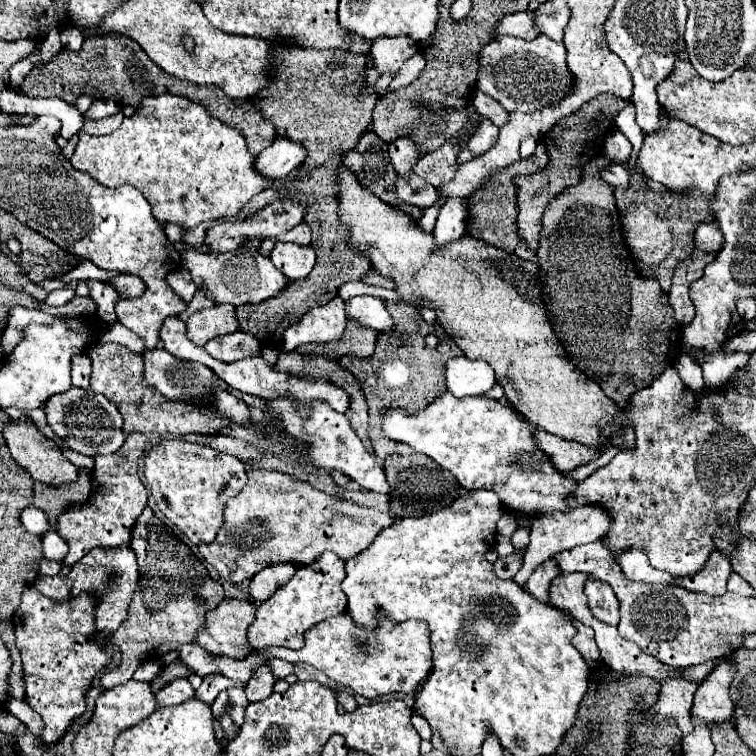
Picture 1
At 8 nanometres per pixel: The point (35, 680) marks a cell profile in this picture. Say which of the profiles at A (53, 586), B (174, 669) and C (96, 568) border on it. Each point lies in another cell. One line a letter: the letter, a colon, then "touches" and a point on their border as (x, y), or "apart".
A: touches (47, 596)
B: apart
C: touches (93, 607)

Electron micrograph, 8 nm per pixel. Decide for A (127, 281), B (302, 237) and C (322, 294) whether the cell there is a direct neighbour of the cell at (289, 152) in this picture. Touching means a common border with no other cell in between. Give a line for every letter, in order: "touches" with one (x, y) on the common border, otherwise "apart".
A: apart
B: apart
C: touches (298, 143)

